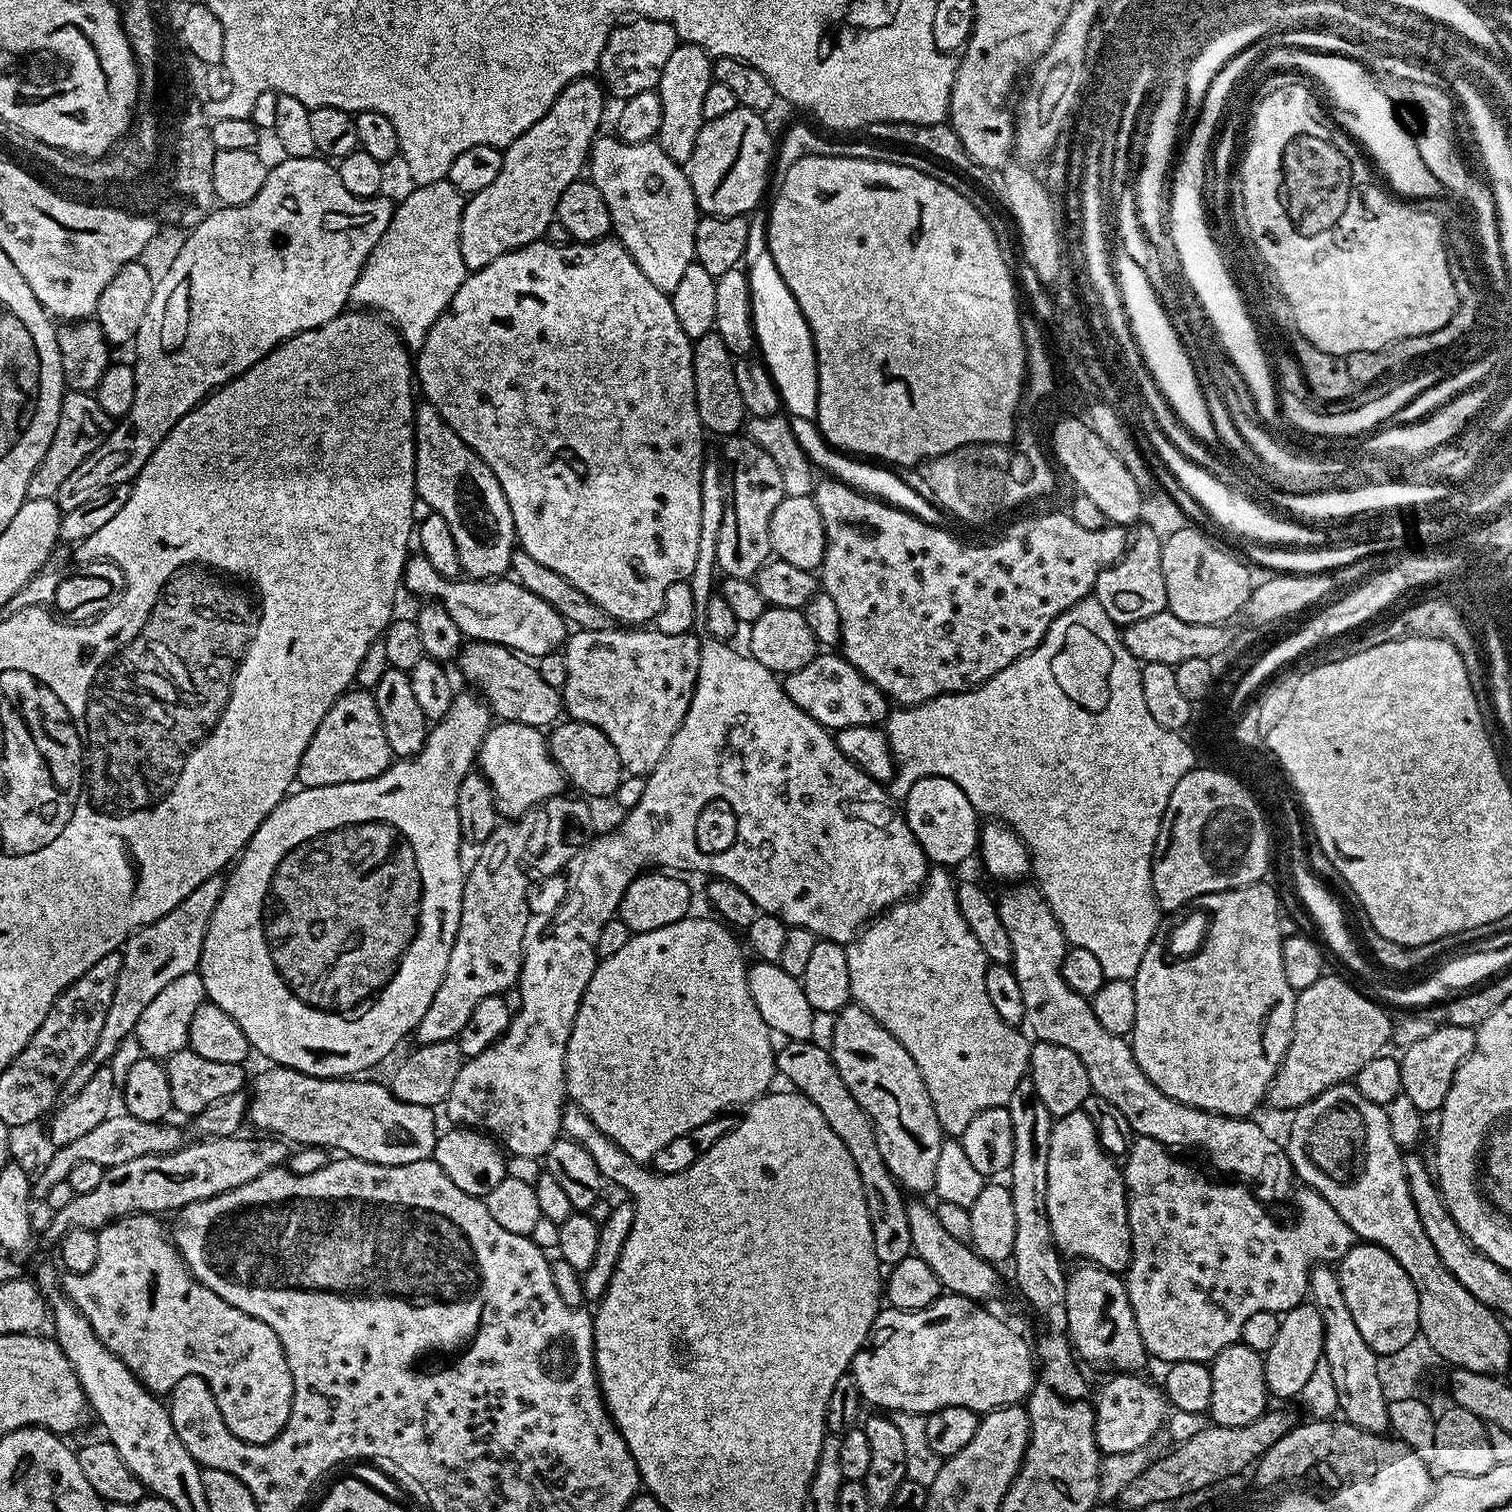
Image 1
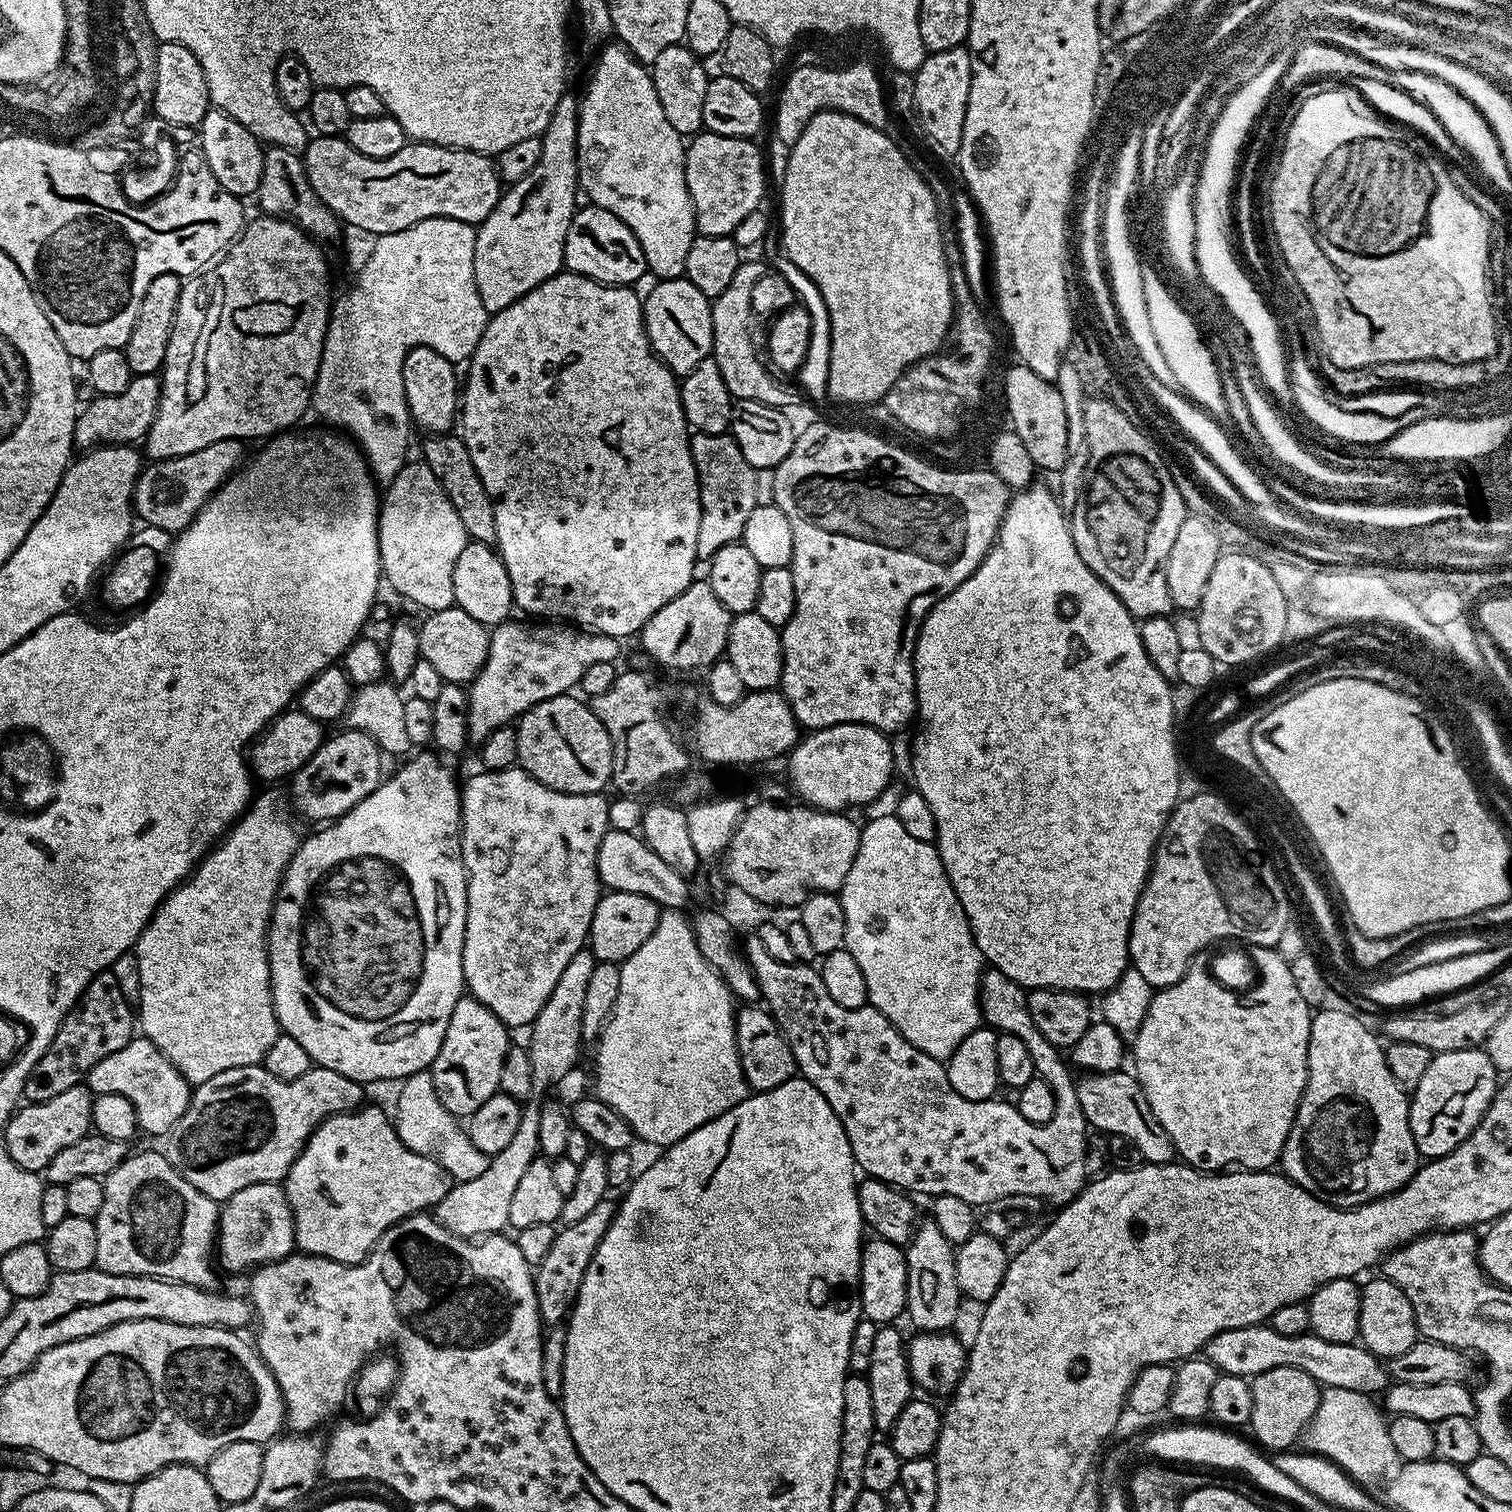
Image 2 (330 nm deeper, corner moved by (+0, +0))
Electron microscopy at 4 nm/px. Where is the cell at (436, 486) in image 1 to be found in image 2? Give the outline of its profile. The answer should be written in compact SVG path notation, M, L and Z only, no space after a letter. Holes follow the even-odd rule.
M410 348L404 359L404 395L403 403L408 405L408 414L413 425L425 428L428 434L448 434L453 431L458 420L458 372L457 365L451 360L442 358L433 348Z

